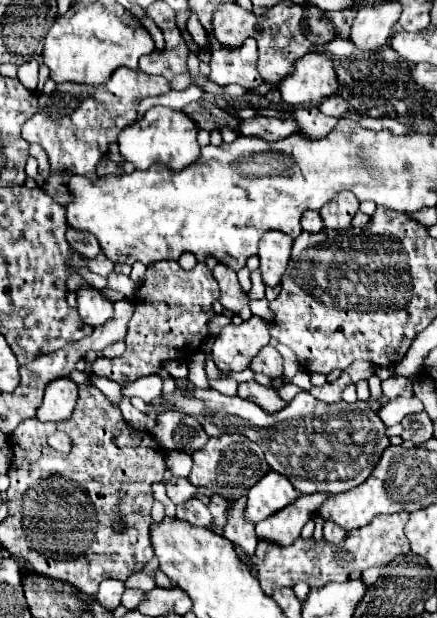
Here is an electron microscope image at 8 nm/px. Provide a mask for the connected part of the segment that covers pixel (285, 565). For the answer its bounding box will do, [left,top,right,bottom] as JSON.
[251,512,409,596]

